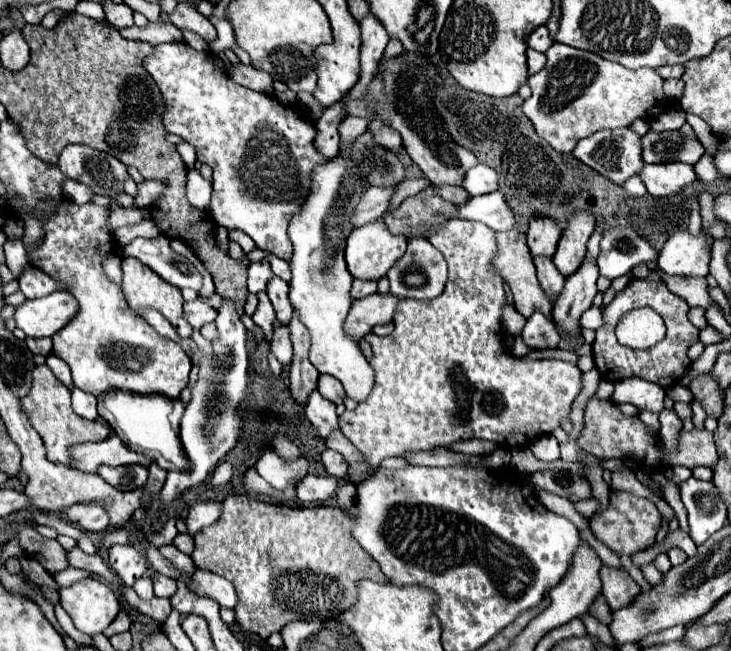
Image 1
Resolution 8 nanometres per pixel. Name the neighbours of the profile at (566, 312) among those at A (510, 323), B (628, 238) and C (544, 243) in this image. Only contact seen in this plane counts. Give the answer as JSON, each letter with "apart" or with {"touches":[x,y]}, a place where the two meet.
{"A":"apart","B":{"touches":[597,265]},"C":"apart"}

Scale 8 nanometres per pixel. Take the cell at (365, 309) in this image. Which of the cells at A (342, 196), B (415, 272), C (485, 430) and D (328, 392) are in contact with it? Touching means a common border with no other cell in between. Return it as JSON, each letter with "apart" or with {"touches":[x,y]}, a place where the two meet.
{"A":{"touches":[344,324]},"B":{"touches":[397,295]},"C":{"touches":[395,310]},"D":"apart"}

